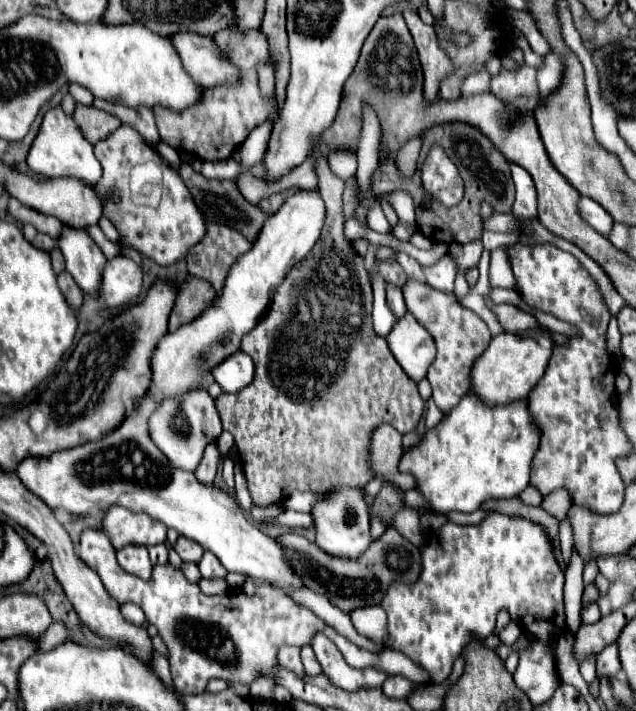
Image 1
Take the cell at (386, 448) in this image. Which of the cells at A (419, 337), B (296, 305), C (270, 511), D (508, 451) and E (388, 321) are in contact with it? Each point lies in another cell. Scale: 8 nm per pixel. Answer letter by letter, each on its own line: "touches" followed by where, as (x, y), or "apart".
A: apart
B: touches (370, 443)
C: apart
D: touches (407, 473)
E: apart

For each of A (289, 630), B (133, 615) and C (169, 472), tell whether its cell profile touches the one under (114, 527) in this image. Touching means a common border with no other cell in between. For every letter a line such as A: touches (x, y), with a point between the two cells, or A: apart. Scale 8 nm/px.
A: touches (108, 540)
B: apart
C: touches (138, 512)

